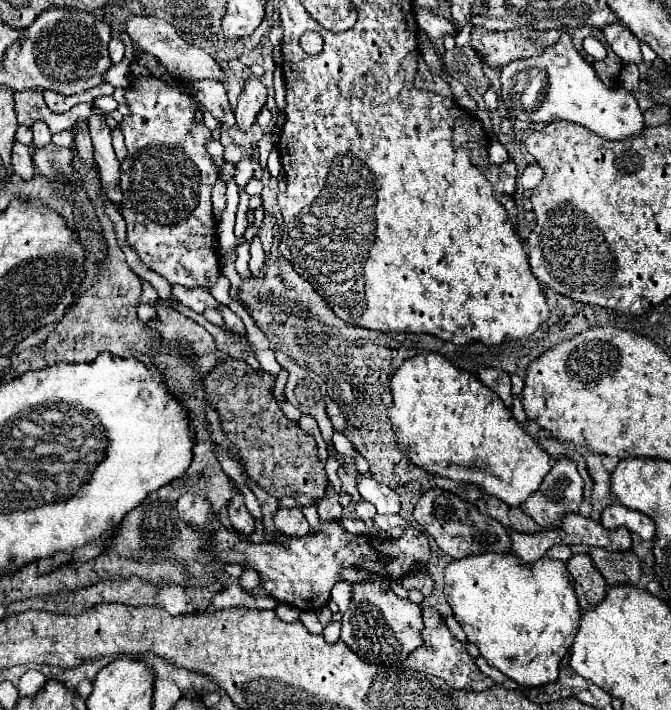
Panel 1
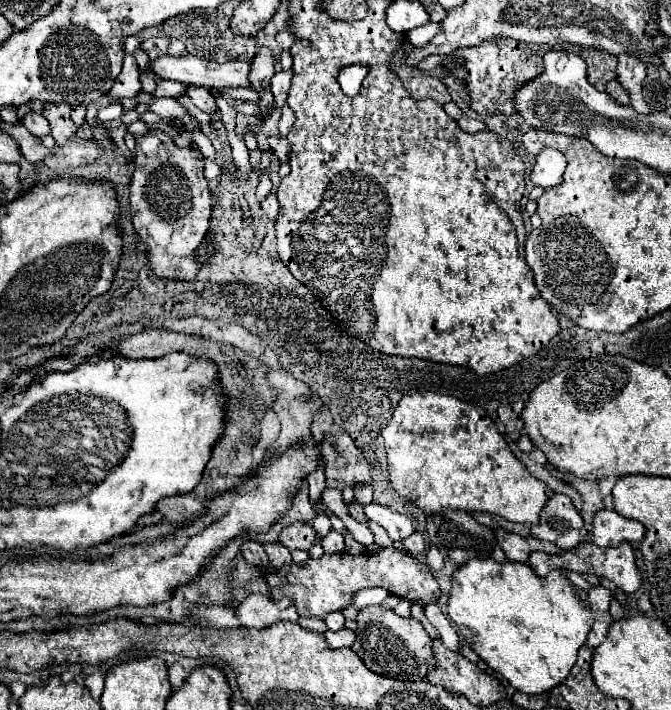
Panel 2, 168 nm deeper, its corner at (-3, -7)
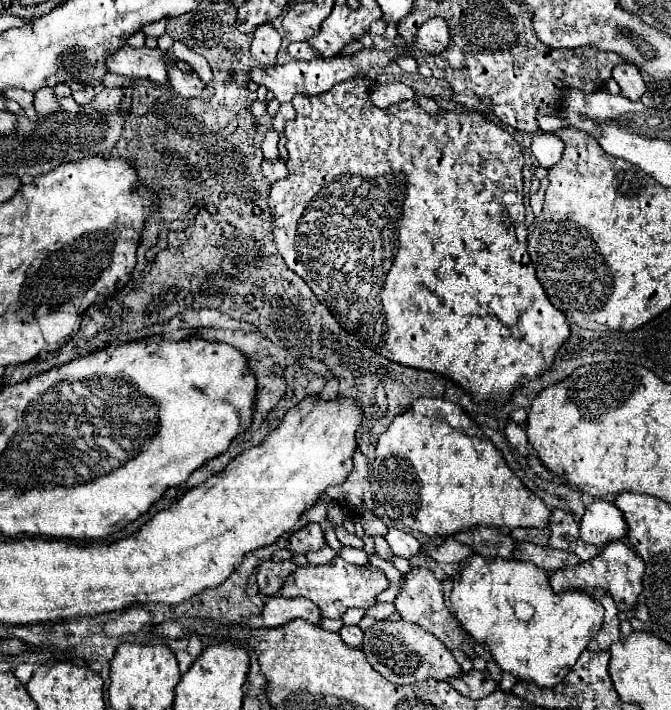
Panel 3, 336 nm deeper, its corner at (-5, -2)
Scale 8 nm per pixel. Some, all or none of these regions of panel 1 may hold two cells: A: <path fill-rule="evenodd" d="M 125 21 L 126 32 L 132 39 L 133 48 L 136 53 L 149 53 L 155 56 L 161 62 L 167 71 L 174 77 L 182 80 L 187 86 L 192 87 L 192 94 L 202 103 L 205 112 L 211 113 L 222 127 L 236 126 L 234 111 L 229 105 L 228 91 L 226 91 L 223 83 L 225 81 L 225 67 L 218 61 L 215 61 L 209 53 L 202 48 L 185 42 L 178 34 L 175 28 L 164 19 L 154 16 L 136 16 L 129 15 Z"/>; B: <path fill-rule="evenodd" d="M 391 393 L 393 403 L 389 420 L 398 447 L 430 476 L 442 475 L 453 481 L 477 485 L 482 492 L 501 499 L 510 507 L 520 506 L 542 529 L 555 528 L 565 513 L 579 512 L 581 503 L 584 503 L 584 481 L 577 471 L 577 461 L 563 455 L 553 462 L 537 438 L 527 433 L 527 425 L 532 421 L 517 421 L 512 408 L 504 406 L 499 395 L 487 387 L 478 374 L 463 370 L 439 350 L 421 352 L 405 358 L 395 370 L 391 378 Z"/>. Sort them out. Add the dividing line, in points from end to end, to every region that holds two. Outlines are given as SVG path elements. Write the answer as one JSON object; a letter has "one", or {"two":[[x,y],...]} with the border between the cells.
{"A":{"two":[[220,82],[212,79],[198,79],[190,85]]},"B":{"two":[[554,462],[544,475],[538,488],[519,505]]}}

